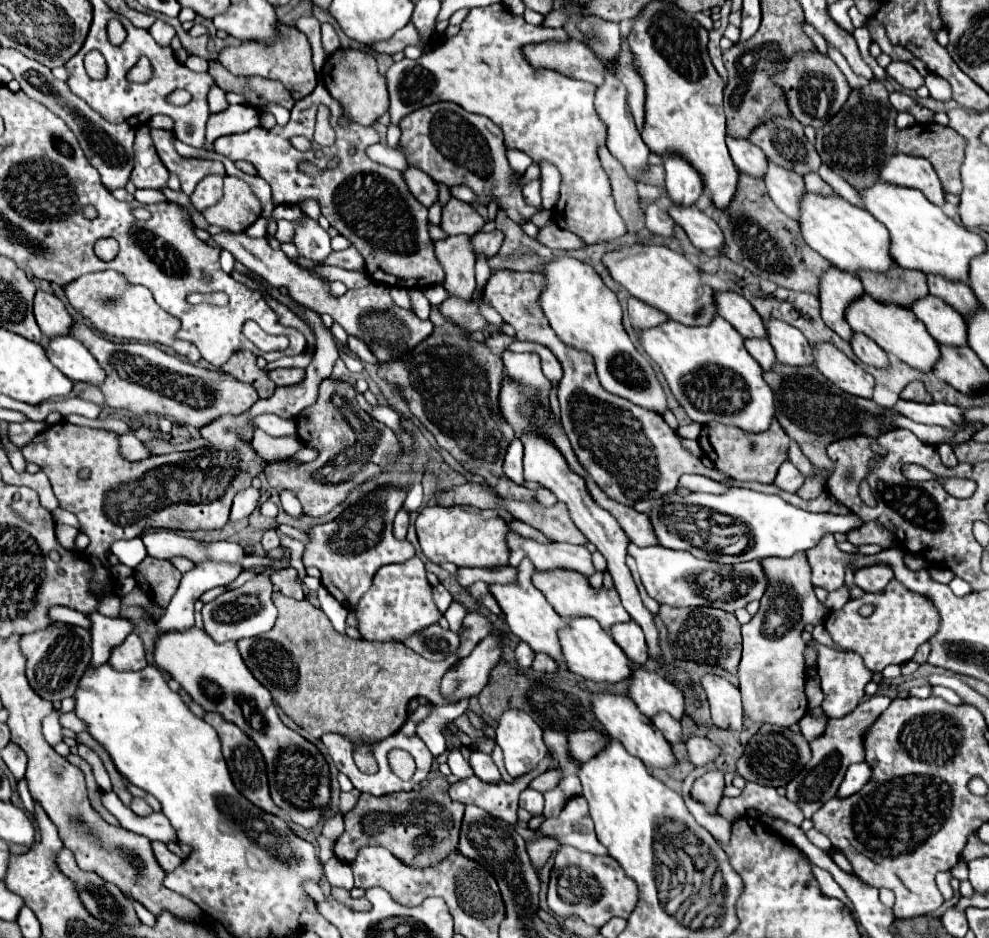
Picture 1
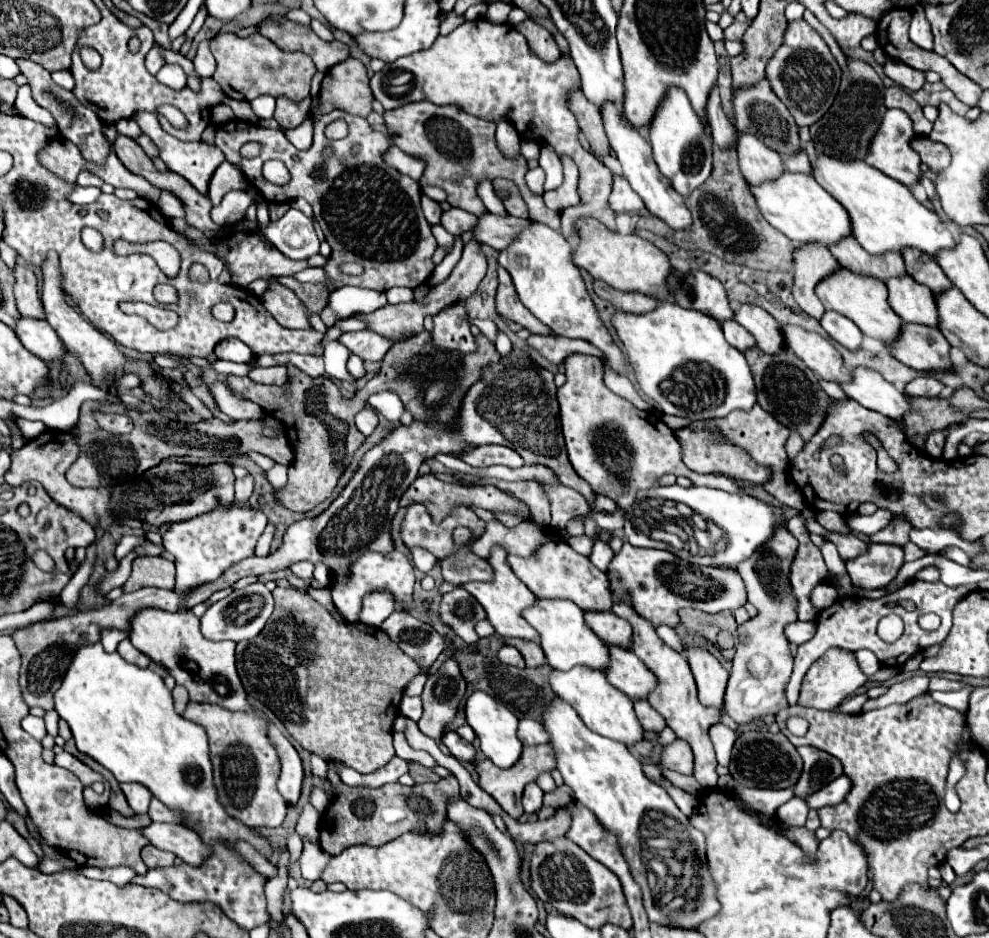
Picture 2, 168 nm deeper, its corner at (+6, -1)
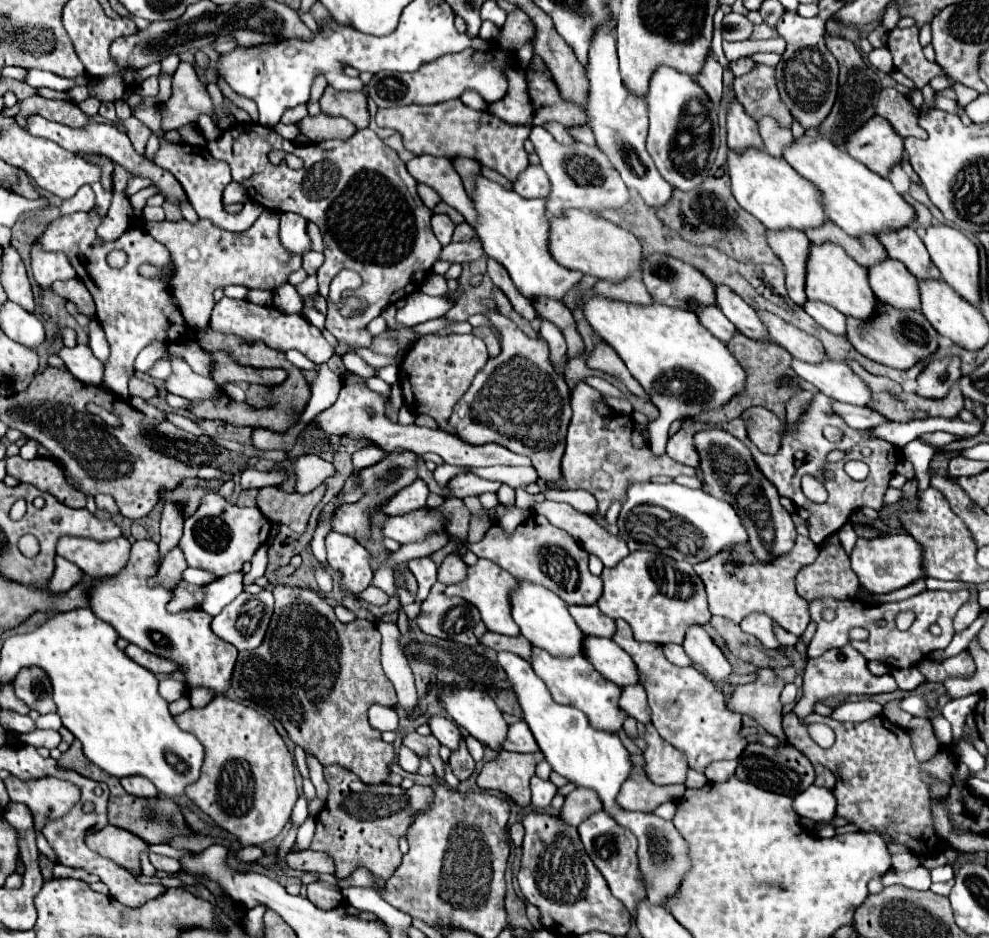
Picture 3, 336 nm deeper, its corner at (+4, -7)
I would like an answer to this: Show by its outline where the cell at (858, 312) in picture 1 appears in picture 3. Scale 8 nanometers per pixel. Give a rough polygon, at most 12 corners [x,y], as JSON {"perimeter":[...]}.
{"perimeter":[[830,241],[810,243],[806,297],[868,321],[866,269]]}

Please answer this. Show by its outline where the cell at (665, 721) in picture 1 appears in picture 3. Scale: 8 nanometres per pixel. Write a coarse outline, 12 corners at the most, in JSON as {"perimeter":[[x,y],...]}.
{"perimeter":[[640,683],[626,685],[620,707],[644,723],[650,721],[646,691]]}

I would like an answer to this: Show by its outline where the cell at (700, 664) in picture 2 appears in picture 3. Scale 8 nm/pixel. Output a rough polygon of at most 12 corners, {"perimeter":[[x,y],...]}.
{"perimeter":[[690,625],[686,655],[722,685],[732,671],[726,655],[702,625]]}

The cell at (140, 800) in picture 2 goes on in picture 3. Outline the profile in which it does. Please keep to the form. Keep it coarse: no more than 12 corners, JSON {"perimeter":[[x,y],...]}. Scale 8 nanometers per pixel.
{"perimeter":[[142,775],[122,777],[120,783],[136,797],[156,797],[154,787]]}

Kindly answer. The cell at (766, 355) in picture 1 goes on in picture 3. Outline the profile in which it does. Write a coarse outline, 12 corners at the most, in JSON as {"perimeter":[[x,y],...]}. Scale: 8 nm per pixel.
{"perimeter":[[696,305],[698,321],[720,341],[736,331],[716,305]]}

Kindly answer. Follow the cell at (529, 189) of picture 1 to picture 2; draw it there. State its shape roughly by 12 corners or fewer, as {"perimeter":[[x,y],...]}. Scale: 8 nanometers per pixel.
{"perimeter":[[542,167],[526,173],[526,185],[534,195],[544,193]]}

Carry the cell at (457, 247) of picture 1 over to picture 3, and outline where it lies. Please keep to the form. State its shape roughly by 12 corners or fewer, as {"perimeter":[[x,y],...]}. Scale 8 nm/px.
{"perimeter":[[426,335],[400,363],[414,415],[446,433],[452,407],[486,365],[474,335]]}

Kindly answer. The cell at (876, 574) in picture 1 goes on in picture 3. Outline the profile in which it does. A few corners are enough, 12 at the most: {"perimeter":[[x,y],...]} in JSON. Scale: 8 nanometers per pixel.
{"perimeter":[[908,533],[860,537],[852,571],[870,593],[926,577]]}

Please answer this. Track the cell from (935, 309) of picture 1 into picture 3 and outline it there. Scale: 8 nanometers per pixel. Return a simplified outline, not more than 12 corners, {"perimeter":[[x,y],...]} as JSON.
{"perimeter":[[902,261],[868,267],[874,295],[896,309],[920,309],[918,281]]}

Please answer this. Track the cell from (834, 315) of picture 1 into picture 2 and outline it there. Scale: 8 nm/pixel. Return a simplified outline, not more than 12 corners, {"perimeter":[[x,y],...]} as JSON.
{"perimeter":[[796,247],[794,299],[814,319],[816,285],[840,263],[826,247]]}

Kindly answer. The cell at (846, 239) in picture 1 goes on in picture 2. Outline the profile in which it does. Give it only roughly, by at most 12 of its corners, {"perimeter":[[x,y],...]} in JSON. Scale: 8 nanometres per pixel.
{"perimeter":[[812,175],[750,187],[798,245],[852,237],[848,211]]}

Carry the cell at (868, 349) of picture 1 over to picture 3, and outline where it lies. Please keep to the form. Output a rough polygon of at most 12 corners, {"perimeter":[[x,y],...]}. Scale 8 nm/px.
{"perimeter":[[808,299],[802,307],[830,333],[844,335],[838,309]]}

